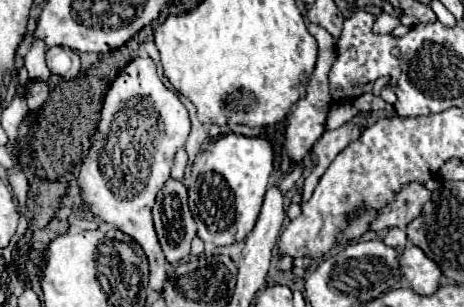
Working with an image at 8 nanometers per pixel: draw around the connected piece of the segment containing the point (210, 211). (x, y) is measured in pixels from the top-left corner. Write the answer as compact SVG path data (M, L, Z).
M228 134L204 150L192 164L190 180L184 180L188 188L190 212L198 226L198 238L212 242L214 246L242 242L254 228L260 214L272 174L272 164L272 144L262 136L248 138L242 134Z

